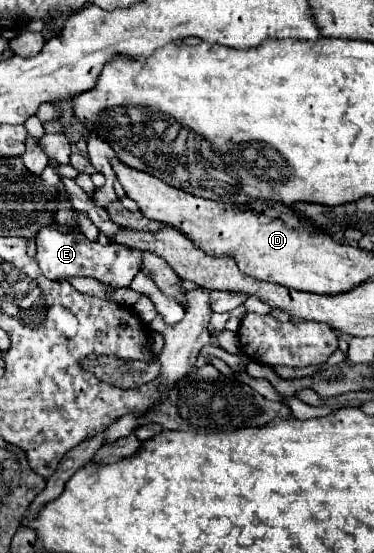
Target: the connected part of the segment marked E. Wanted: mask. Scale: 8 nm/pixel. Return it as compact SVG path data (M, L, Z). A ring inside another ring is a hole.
M43 227L37 235L35 235L35 243L37 243L37 263L43 271L43 275L47 279L57 279L57 277L73 277L73 275L81 275L81 277L95 277L101 283L107 283L109 287L129 287L133 277L139 273L141 263L143 263L143 253L123 247L123 245L101 245L97 241L89 241L87 237L83 237L83 233L75 231L75 233L65 233L53 227Z

